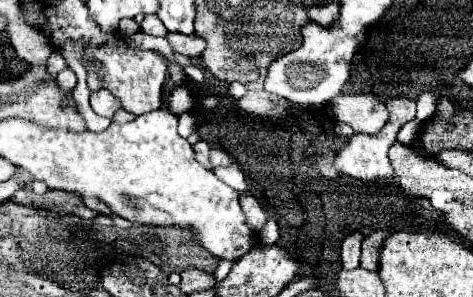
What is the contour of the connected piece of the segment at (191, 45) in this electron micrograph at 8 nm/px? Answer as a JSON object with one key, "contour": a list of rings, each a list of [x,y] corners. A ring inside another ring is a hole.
{"contour":[[[168,33],[168,43],[172,45],[174,53],[186,55],[186,57],[198,57],[204,51],[204,41],[200,37],[184,37],[182,33]]]}

